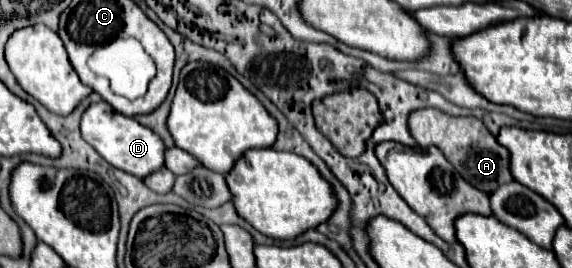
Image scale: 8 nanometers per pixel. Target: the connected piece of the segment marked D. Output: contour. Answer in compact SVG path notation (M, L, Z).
M108 102L92 104L82 116L80 130L82 130L82 138L90 146L94 146L96 152L106 162L110 162L114 168L120 168L120 170L130 172L138 178L144 178L144 176L148 176L164 166L166 146L164 146L162 138L156 132L152 132L150 128L136 122L134 118L116 112Z

